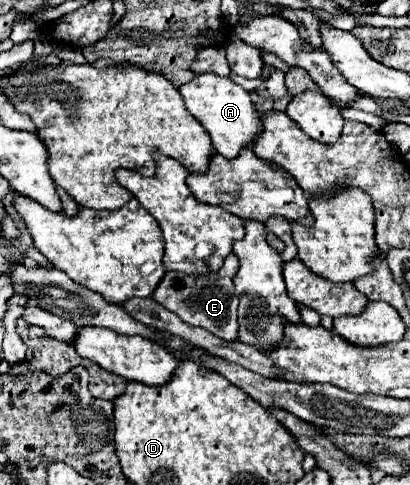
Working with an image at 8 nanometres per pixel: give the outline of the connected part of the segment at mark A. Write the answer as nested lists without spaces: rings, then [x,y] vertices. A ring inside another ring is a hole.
[[[198,74],[190,84],[180,86],[180,94],[190,114],[198,118],[198,122],[210,134],[216,152],[224,158],[236,158],[242,148],[254,144],[264,128],[260,122],[260,112],[254,108],[250,94],[242,86],[234,84],[230,78],[222,78],[216,74]]]

